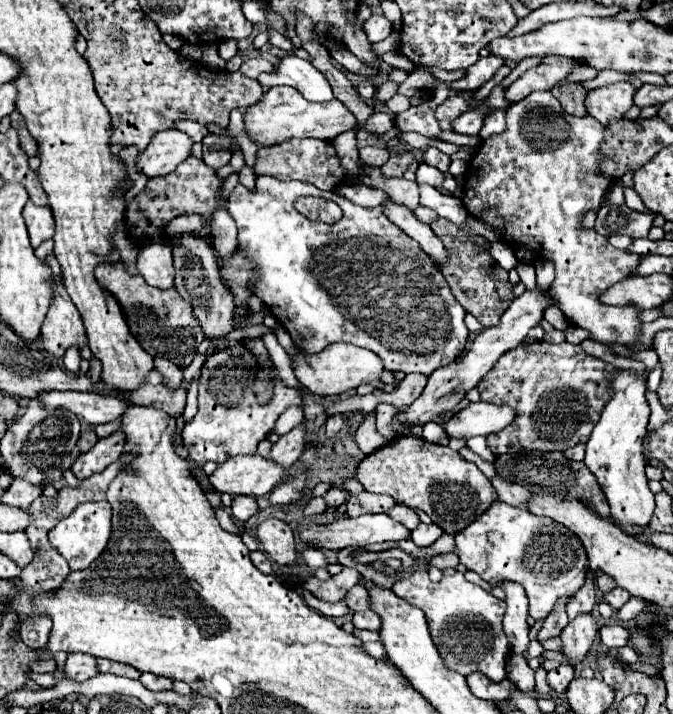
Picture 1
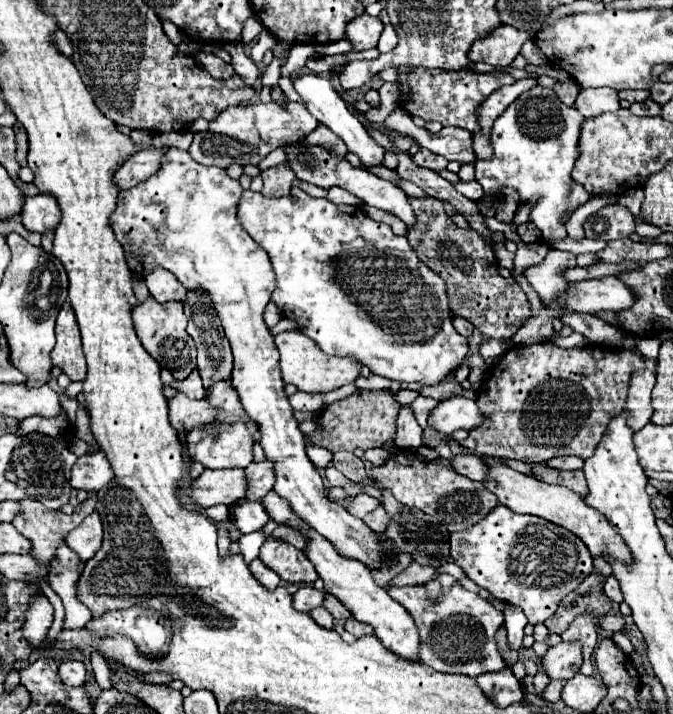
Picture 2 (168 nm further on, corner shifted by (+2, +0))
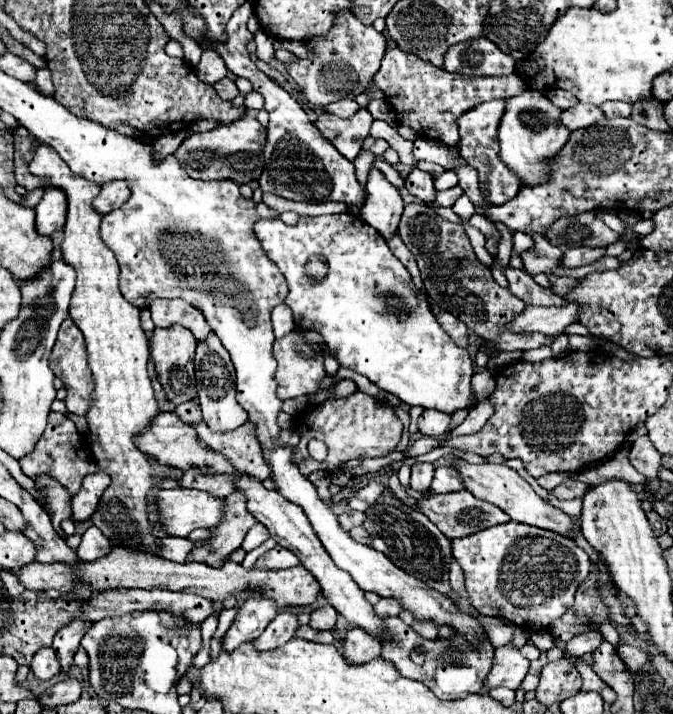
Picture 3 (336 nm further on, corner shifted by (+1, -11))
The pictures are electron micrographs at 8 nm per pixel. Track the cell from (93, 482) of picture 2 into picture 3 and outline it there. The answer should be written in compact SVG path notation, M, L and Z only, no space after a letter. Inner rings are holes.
M103 471L87 475L83 479L81 491L73 495L73 521L85 521L93 515L103 491L109 487L111 477Z

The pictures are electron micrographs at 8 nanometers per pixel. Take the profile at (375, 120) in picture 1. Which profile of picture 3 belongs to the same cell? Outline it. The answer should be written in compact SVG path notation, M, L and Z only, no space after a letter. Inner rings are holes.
M417 137L415 139L415 145L413 145L413 157L417 161L433 161L433 163L439 163L445 169L453 167L453 159L449 159L449 147L443 145L443 143L437 143L433 139Z

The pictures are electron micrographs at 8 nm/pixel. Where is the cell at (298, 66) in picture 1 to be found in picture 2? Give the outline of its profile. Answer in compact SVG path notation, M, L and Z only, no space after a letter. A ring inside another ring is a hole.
M304 74L300 78L294 80L294 88L296 92L302 96L308 112L322 124L326 124L336 136L340 136L348 150L352 150L360 162L366 166L366 168L374 168L374 166L382 166L382 160L384 160L384 148L380 148L372 136L368 136L368 130L364 128L364 124L360 122L360 118L344 104L344 100L340 98L340 94L332 88L332 84L324 78L324 76L318 76L318 74Z

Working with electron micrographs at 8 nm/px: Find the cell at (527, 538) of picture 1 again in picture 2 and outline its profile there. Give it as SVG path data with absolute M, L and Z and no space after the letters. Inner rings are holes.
M502 504L496 506L478 524L462 532L452 532L452 560L466 572L470 580L488 590L494 598L522 608L530 624L540 624L548 620L556 612L560 600L568 592L572 592L580 584L580 580L584 580L594 568L592 556L578 536L572 536L572 532L568 532L566 528L560 528L544 518L514 514Z

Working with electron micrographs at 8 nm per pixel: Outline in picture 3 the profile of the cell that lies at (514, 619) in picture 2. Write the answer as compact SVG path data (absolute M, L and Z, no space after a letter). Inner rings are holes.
M519 633L513 639L513 647L499 647L495 649L493 655L493 667L485 679L485 691L487 693L491 687L509 687L509 689L517 689L521 685L521 681L527 675L529 669L529 661L519 653L519 647L525 645L527 637L523 633Z

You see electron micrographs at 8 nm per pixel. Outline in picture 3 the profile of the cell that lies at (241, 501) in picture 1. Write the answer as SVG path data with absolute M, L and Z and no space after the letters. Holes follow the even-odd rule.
M255 523L255 525L247 531L247 537L245 537L245 541L243 541L241 547L243 547L245 551L251 551L251 549L259 547L265 539L269 539L269 531L267 531L267 527L261 525L261 523Z

